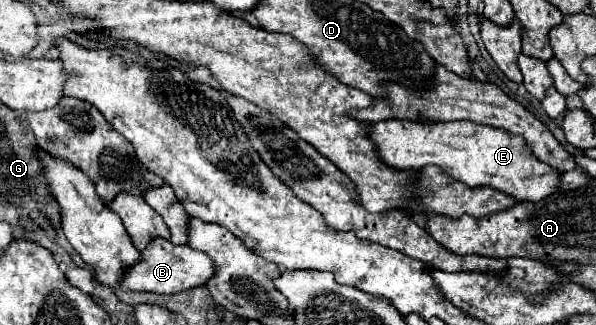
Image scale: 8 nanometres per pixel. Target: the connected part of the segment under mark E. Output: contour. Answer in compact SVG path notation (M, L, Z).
M379 121L369 127L371 139L379 147L381 159L395 169L423 169L425 165L439 165L455 181L463 181L469 187L487 185L503 191L519 201L541 201L561 189L561 175L547 163L541 163L531 147L519 137L503 129L479 125L471 121Z

